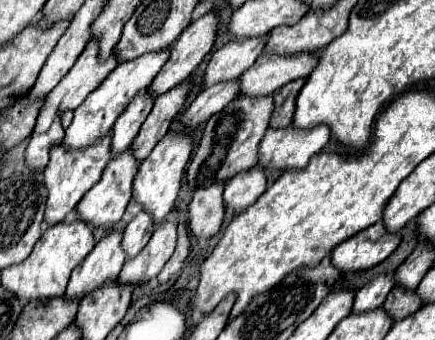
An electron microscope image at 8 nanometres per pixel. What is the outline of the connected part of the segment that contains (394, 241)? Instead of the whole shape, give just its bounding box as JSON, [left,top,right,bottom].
[332,222,400,272]

